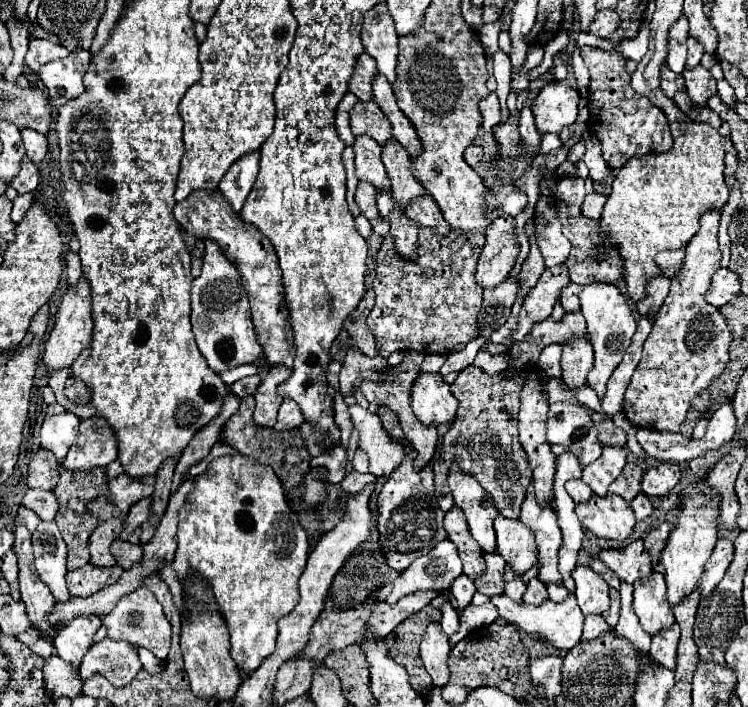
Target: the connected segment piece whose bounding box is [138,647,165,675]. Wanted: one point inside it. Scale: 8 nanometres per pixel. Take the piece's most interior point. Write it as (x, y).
(150, 662)

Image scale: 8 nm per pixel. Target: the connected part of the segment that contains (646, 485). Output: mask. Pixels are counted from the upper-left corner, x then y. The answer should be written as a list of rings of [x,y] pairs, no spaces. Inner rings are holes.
[[[656,463],[644,473],[642,493],[664,497],[676,487],[676,483],[680,481],[680,475],[682,471],[678,463]]]

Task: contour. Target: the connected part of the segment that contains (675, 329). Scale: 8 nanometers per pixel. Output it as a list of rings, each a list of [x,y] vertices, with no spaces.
[[[718,211],[702,215],[700,231],[686,245],[684,263],[674,275],[670,293],[654,317],[652,333],[644,343],[642,361],[626,387],[622,413],[638,429],[678,433],[680,425],[686,421],[692,399],[708,389],[730,361],[732,333],[720,309],[712,307],[704,299],[710,289],[712,275],[720,269],[722,253],[716,239],[718,221]]]

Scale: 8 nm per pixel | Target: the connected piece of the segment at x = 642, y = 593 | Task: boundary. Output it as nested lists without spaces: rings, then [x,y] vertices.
[[[652,573],[646,583],[634,583],[634,603],[632,603],[632,607],[634,607],[634,613],[640,619],[642,629],[648,635],[658,635],[662,629],[668,629],[668,627],[674,625],[674,613],[672,613],[672,609],[668,607],[668,601],[666,601],[666,583],[664,583],[662,573]]]

